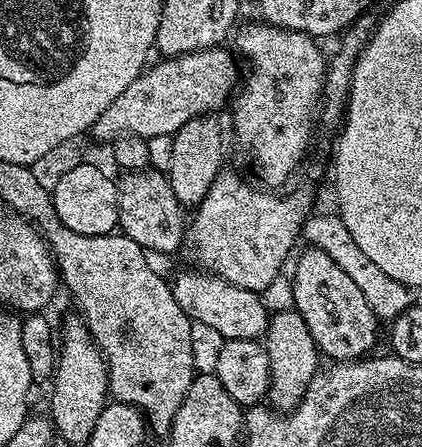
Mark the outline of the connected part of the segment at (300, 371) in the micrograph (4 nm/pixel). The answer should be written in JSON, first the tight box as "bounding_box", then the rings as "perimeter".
{"bounding_box":[264,309,320,411],"perimeter":[[[280,309],[270,318],[270,325],[264,334],[264,344],[270,360],[269,404],[278,411],[294,409],[308,391],[314,374],[320,369],[320,354],[312,339],[312,331],[308,331],[308,323],[304,323],[297,309]]]}

